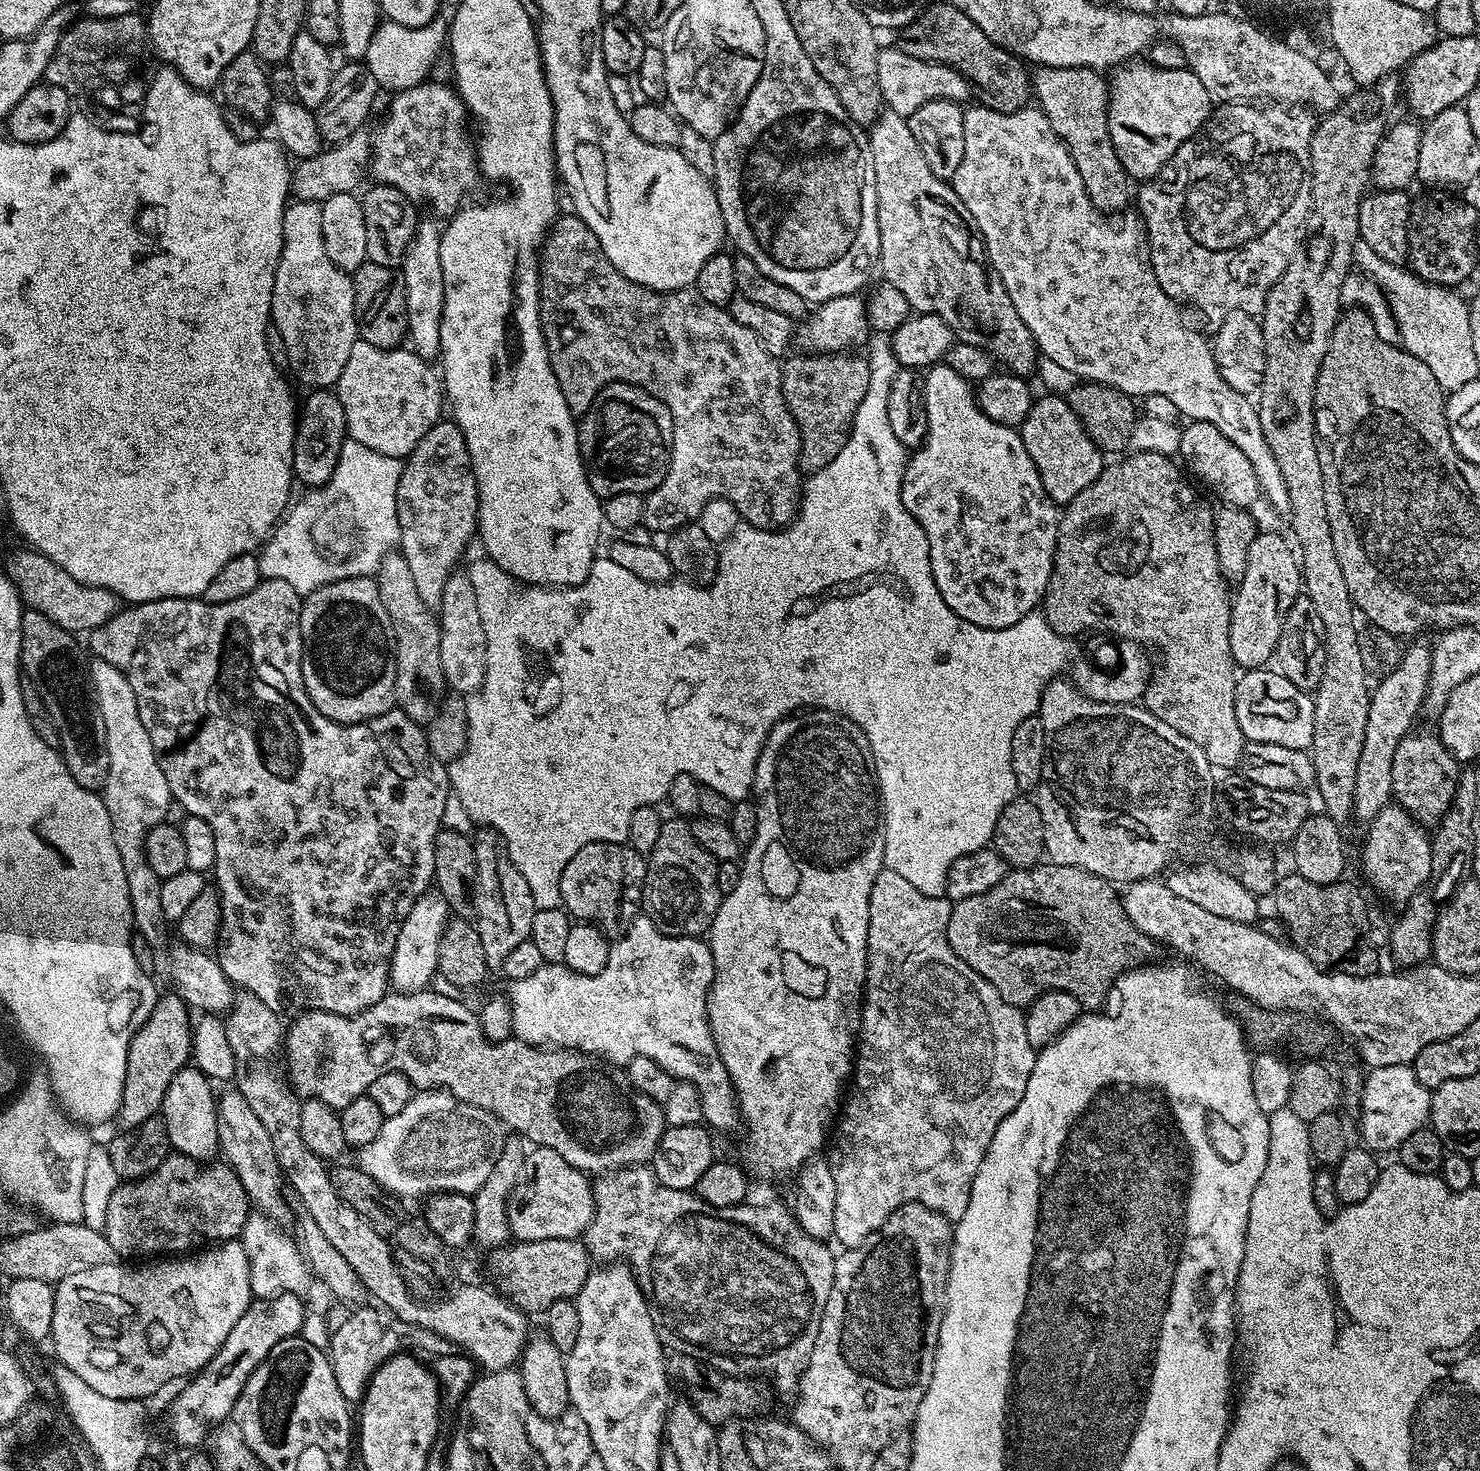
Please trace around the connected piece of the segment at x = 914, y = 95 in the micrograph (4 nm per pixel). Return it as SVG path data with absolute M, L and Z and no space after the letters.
M898 46L881 47L878 54L878 86L884 95L887 111L902 117L909 117L918 110L918 106L926 106L926 102L935 100L954 100L964 102L970 96L970 85L958 70L945 64L935 64L922 58L914 58L906 54Z

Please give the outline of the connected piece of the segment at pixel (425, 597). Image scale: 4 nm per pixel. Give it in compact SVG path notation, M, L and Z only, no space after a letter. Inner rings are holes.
M440 418L414 446L414 450L403 461L398 490L396 491L396 513L400 527L400 543L398 551L406 558L406 566L410 571L418 589L418 598L426 602L430 609L439 609L442 602L442 590L446 590L446 582L451 578L460 555L478 532L476 515L478 514L478 486L472 469L470 450L466 450L466 438L462 430L451 418Z

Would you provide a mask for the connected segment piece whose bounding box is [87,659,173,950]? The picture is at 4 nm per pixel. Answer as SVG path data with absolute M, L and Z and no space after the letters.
M93 659L91 663L87 665L88 680L102 714L102 726L106 726L106 754L110 758L110 770L106 774L102 795L110 814L118 854L122 854L126 886L130 886L132 923L135 931L143 935L152 948L160 950L165 947L160 879L154 870L150 870L150 862L146 862L144 843L148 831L164 823L166 806L170 806L173 796L156 756L154 742L150 742L150 734L146 734L146 726L142 726L138 698L134 698L130 682L126 682L122 670L110 666L110 662Z

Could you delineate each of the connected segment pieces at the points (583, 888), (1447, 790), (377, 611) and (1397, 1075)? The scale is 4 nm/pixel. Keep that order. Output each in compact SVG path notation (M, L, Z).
M590 842L566 862L566 870L560 875L560 899L562 907L569 917L580 922L601 922L616 912L616 903L624 896L624 888L620 880L636 879L642 882L646 878L648 861L641 853L632 849L625 842Z
M1413 731L1411 734L1404 736L1402 742L1398 742L1398 750L1394 750L1392 795L1395 803L1405 808L1419 824L1435 826L1440 823L1441 818L1446 814L1446 810L1454 798L1456 782L1460 778L1461 771L1461 761L1454 759L1450 754L1450 750L1446 750L1446 746L1442 746L1439 735L1432 733L1431 736L1428 732Z
M355 576L342 578L338 582L330 582L318 590L307 593L300 605L300 633L302 634L302 678L306 686L306 694L310 702L314 702L316 709L326 718L336 724L360 724L363 720L372 720L393 711L396 702L396 643L394 630L390 626L390 618L386 615L386 606L382 606L382 598L378 594L378 586L372 576Z
M1407 1064L1371 1068L1367 1074L1363 1077L1364 1086L1358 1109L1362 1114L1360 1130L1363 1140L1361 1141L1366 1148L1374 1152L1395 1151L1410 1134L1414 1134L1415 1130L1429 1123L1431 1089L1418 1082L1411 1065Z

